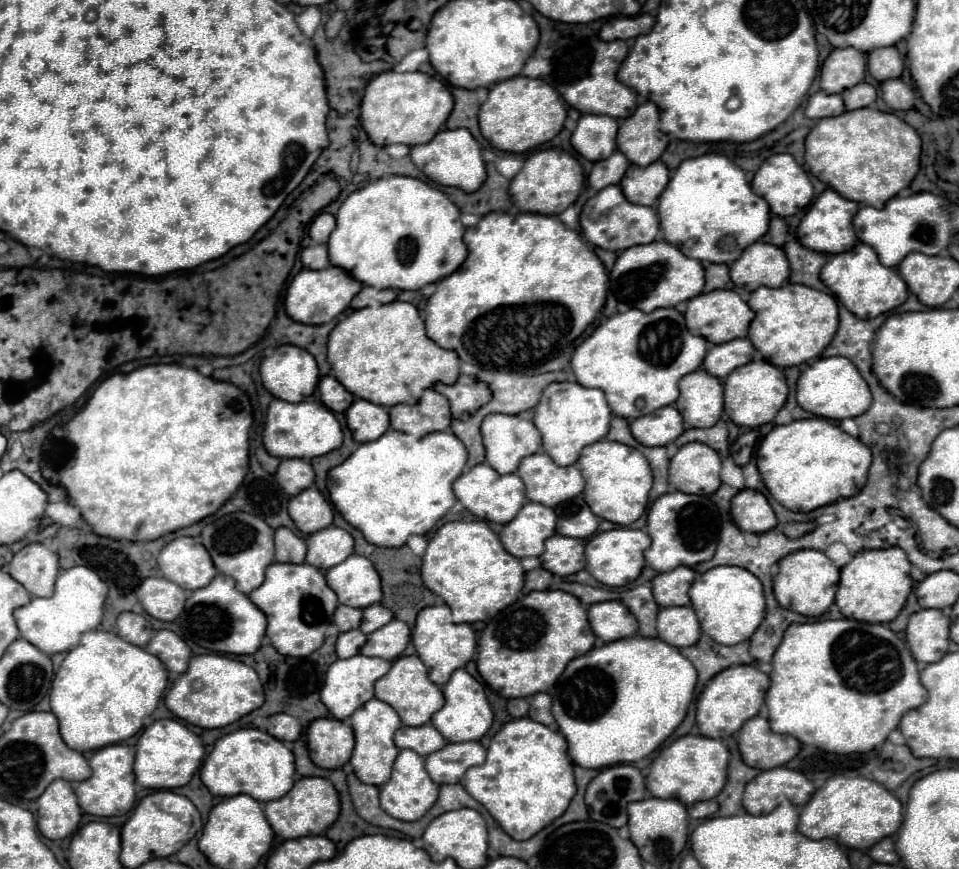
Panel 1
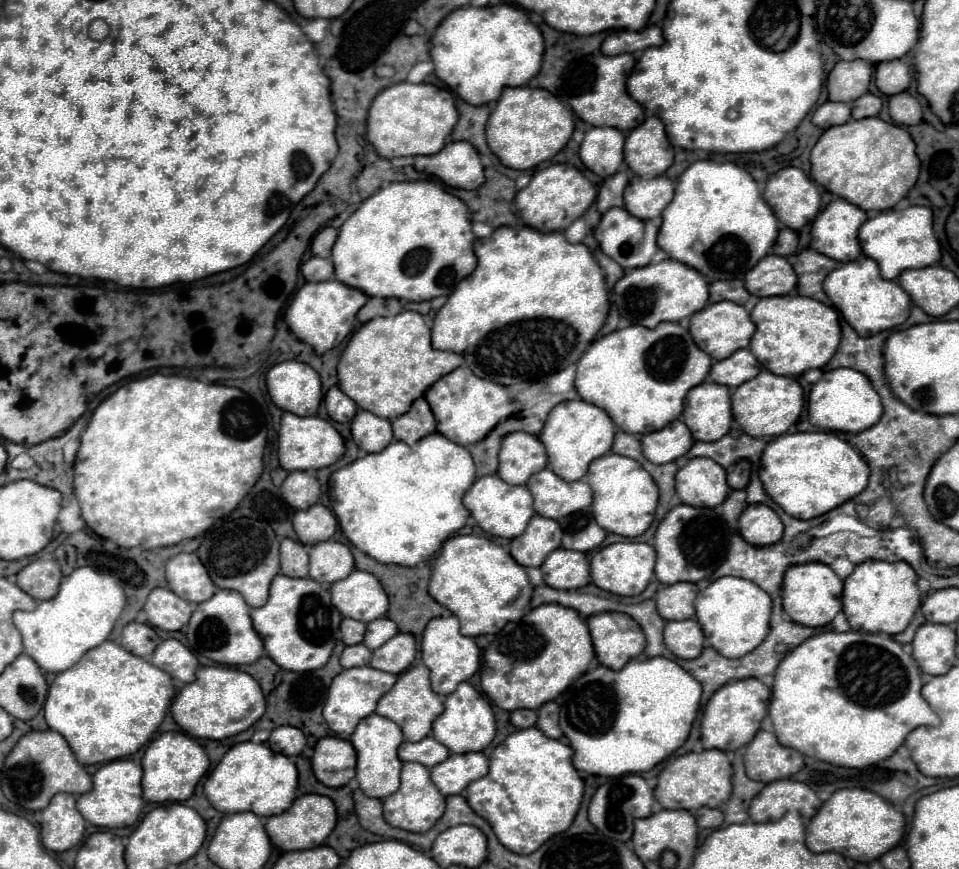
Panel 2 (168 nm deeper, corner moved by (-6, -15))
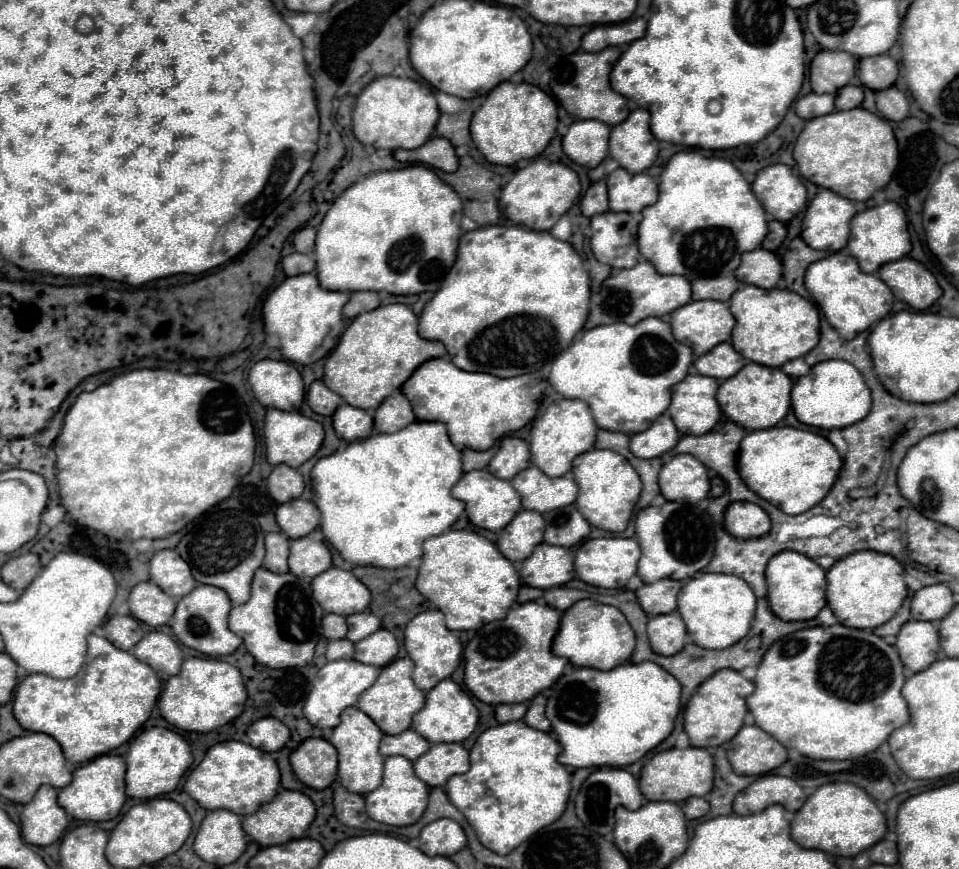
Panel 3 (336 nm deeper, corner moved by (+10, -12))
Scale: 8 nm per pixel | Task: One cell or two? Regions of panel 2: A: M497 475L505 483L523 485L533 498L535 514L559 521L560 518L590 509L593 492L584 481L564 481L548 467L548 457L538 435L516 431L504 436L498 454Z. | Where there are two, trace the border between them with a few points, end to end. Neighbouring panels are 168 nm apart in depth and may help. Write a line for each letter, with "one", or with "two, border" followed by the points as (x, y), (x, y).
A: two, border (547, 467), (533, 474), (525, 482), (525, 485)

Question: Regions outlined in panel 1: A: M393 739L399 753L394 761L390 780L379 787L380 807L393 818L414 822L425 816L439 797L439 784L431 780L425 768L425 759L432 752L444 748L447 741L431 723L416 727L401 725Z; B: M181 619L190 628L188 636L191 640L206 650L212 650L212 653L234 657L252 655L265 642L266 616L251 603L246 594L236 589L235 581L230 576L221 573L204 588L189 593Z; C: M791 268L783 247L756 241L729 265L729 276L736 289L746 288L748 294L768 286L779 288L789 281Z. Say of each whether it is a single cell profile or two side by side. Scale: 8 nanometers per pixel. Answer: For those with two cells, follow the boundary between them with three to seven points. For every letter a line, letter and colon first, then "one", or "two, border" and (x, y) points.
A: two, border (399, 750), (402, 748), (413, 749), (425, 758)
B: one
C: one

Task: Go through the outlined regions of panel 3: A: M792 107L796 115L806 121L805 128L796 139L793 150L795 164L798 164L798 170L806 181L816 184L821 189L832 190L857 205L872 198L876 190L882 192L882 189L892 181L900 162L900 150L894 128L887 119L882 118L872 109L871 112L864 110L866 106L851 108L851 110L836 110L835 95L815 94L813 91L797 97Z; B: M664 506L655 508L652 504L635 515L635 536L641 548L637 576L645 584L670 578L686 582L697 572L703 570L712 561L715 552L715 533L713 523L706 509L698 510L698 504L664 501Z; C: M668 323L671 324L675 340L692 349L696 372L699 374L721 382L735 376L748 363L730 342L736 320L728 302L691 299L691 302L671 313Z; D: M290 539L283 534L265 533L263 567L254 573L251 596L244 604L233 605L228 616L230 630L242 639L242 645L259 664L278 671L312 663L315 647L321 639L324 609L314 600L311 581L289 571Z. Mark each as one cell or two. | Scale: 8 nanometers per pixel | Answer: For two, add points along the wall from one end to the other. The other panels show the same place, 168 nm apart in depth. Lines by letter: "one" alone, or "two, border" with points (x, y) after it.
A: two, border (836, 110), (824, 115), (817, 115), (806, 121)
B: one
C: two, border (729, 342), (720, 342), (710, 350), (694, 358)
D: two, border (262, 567), (275, 572), (289, 571)

